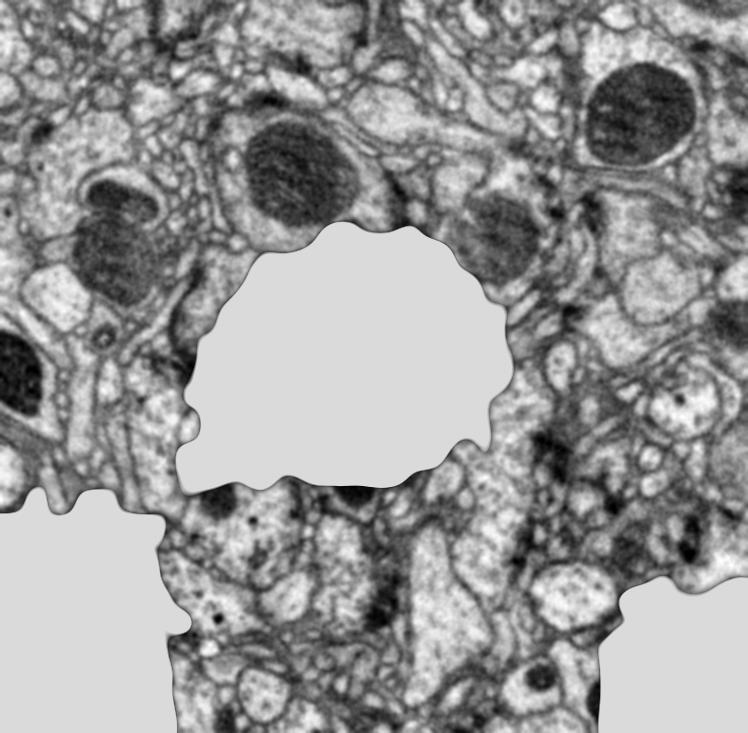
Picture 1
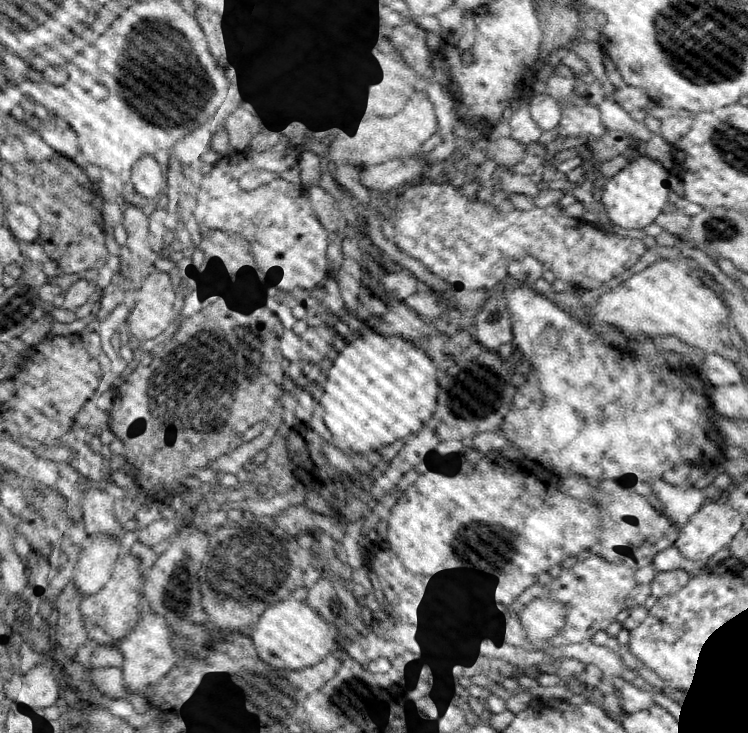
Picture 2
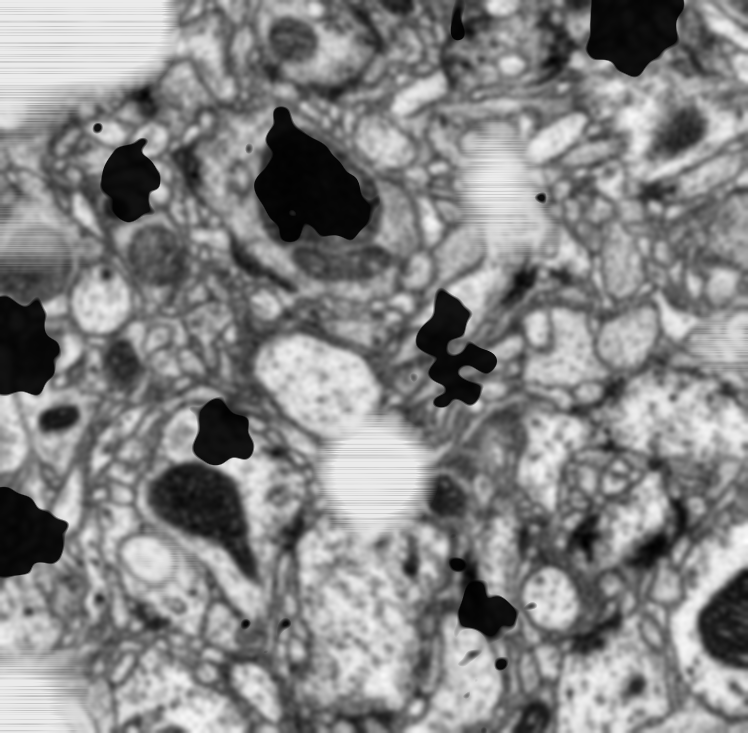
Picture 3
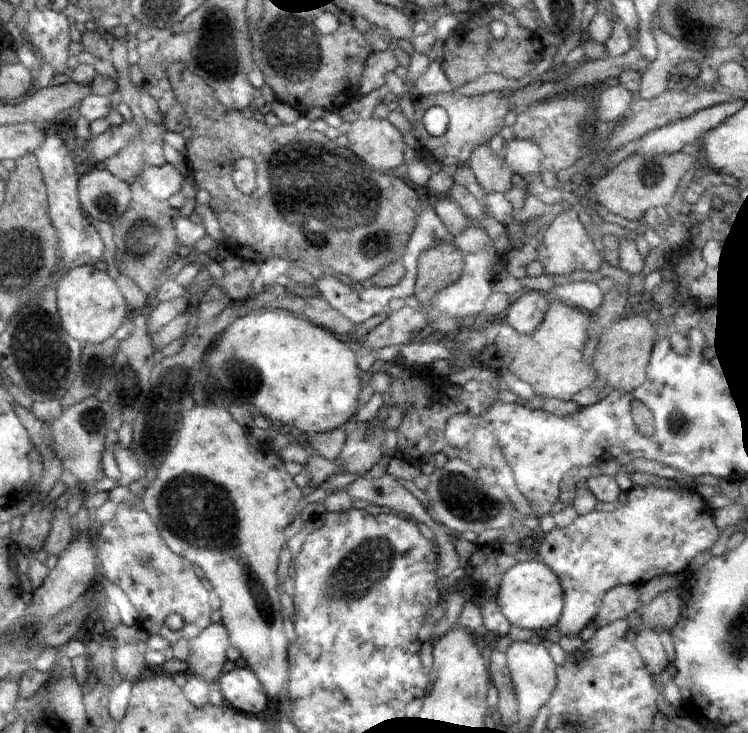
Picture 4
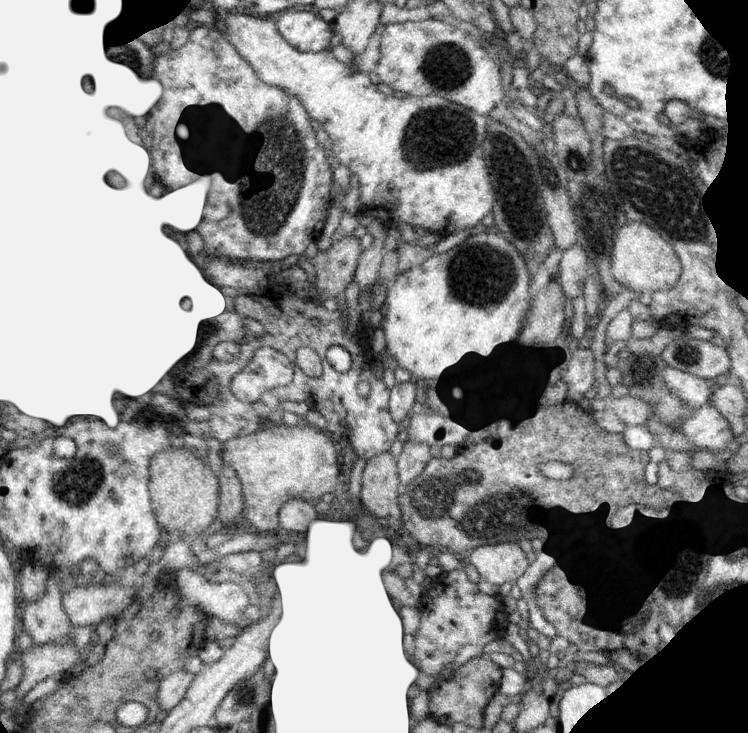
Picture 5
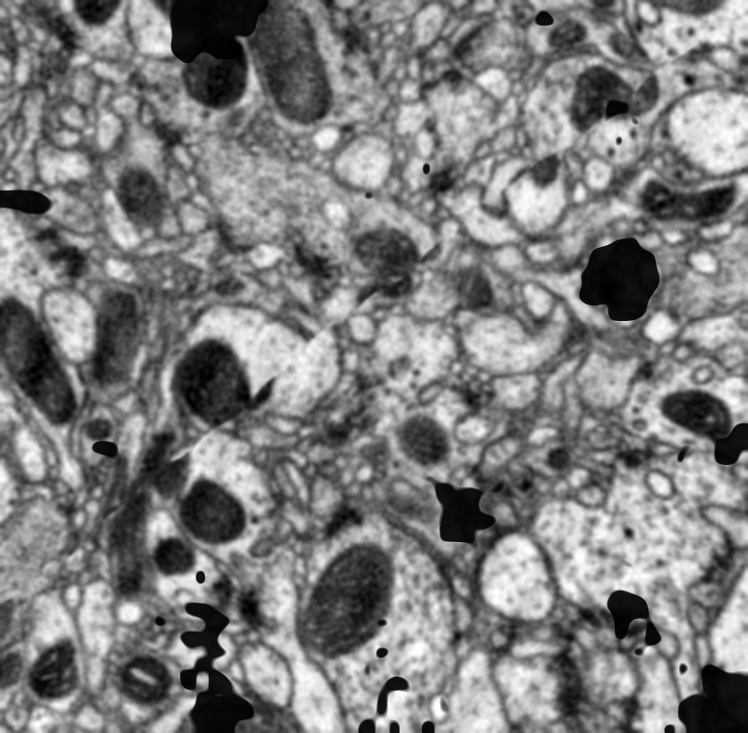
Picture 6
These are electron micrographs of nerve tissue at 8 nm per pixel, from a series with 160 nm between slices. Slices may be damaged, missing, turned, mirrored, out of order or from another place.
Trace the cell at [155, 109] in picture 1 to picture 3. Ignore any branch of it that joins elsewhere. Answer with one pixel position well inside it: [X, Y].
[111, 133]

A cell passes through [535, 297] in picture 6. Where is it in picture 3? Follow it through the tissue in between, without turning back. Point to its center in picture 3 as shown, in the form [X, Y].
[536, 324]

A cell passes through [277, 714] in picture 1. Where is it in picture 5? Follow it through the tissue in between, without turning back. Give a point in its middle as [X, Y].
[305, 32]

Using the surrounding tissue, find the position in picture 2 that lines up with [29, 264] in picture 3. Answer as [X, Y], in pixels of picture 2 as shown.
[254, 703]

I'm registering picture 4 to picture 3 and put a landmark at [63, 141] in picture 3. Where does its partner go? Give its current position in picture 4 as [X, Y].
[60, 119]

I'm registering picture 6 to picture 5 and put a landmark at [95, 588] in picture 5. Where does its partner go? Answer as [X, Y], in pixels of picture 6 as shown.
[714, 342]

